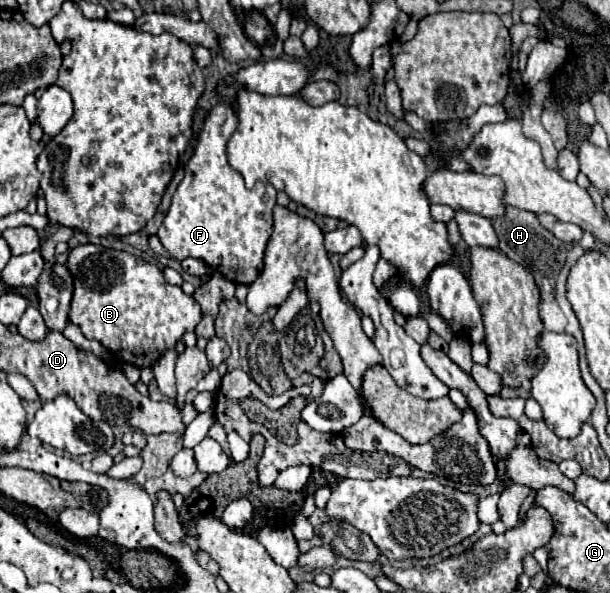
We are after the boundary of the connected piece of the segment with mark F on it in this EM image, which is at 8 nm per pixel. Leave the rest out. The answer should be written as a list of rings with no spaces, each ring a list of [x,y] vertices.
[[[219,102],[211,108],[197,148],[185,166],[185,178],[173,194],[167,220],[159,226],[157,236],[171,260],[183,262],[185,258],[199,258],[233,282],[251,284],[263,270],[263,252],[273,230],[277,192],[271,184],[261,182],[251,190],[245,188],[243,176],[227,164],[225,146],[235,126],[237,118],[229,104]]]

